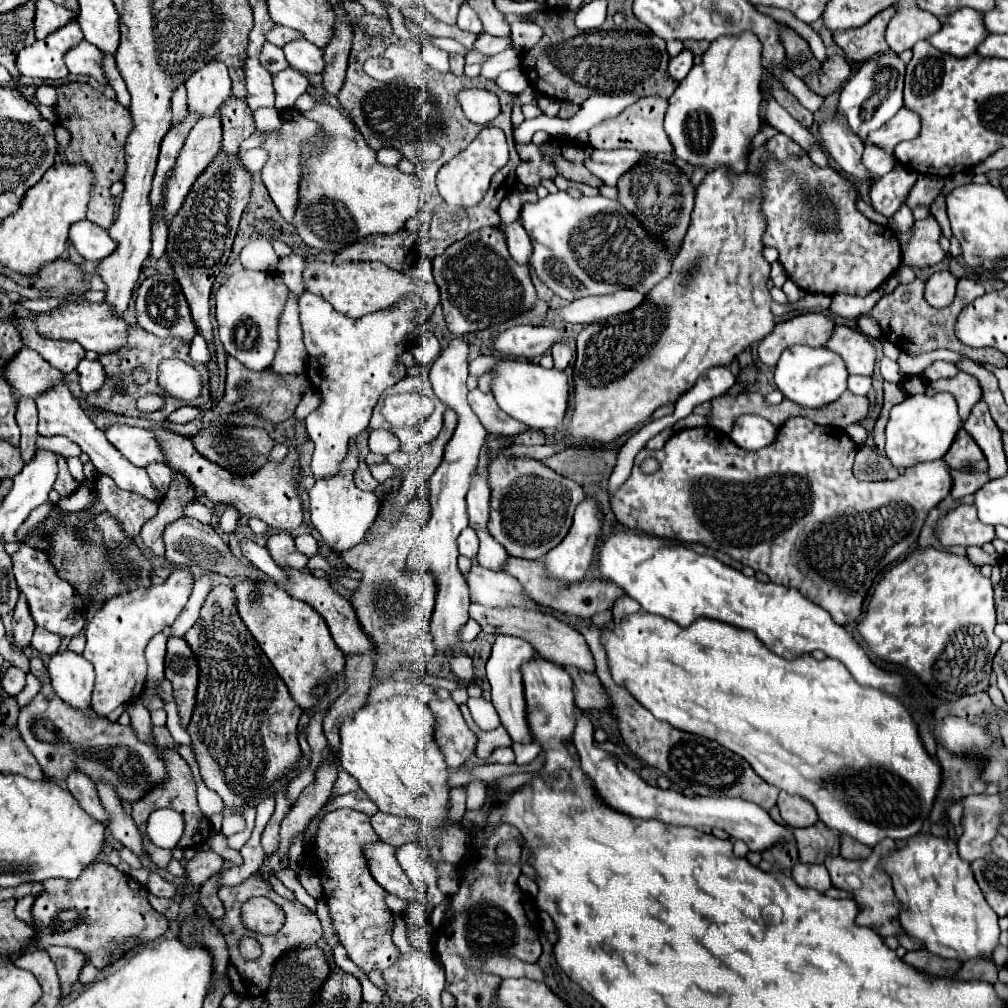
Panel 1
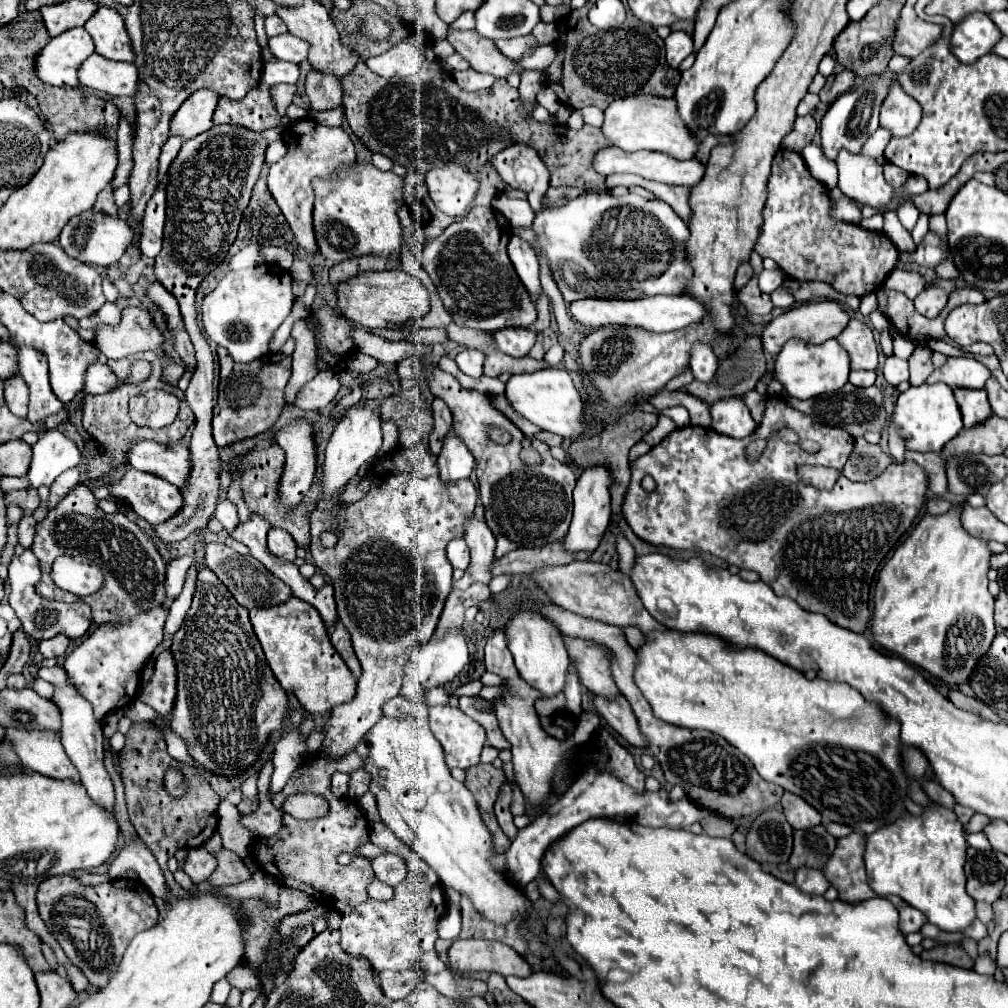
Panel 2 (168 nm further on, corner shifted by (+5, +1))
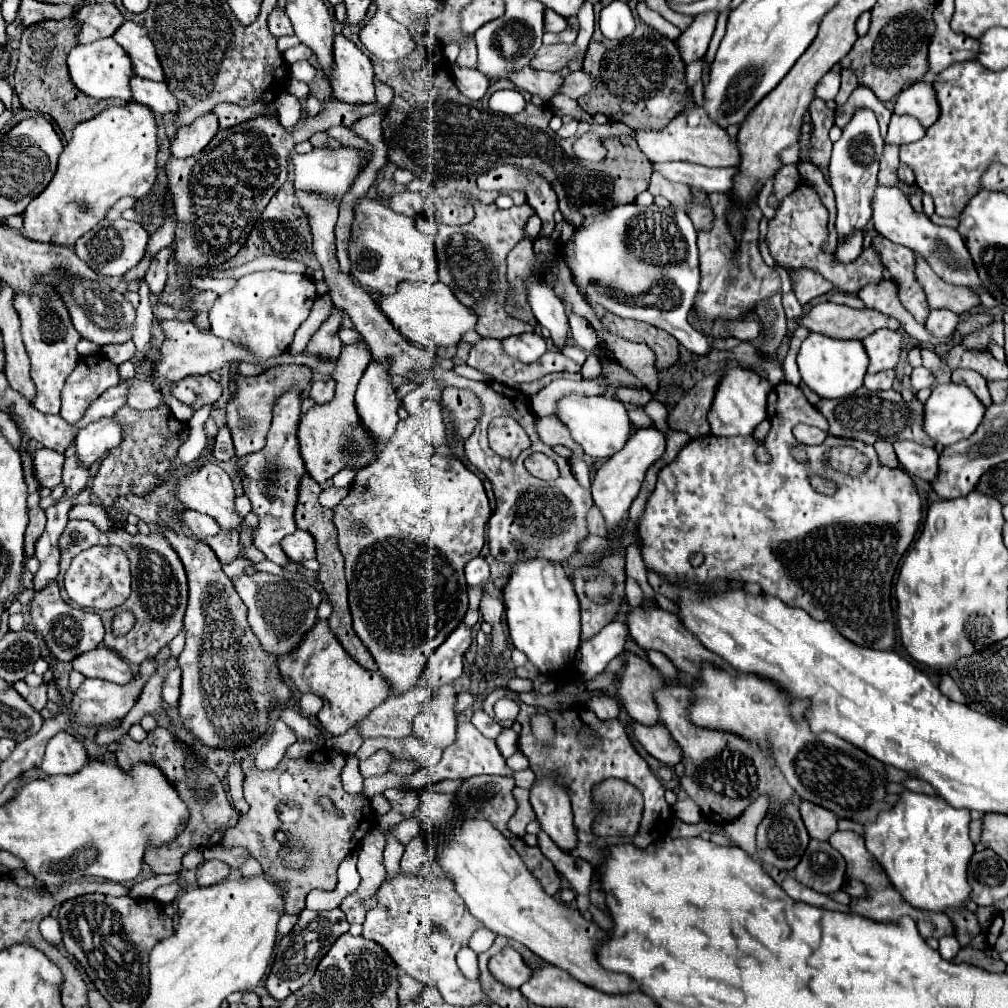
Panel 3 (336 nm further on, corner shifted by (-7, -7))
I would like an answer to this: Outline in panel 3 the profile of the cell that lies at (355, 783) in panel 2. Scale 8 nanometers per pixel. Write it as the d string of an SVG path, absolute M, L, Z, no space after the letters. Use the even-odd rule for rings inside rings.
M380 750L374 756L370 756L370 758L366 758L366 760L360 762L360 772L362 772L364 778L368 778L368 776L380 776L380 774L388 772L390 762L392 762L392 754L388 750Z

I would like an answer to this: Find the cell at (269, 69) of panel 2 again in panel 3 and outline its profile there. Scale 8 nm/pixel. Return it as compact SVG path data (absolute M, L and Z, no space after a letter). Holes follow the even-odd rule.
M302 60L302 62L290 64L290 76L296 78L296 80L300 80L300 82L306 82L308 84L316 76L316 70L306 60Z

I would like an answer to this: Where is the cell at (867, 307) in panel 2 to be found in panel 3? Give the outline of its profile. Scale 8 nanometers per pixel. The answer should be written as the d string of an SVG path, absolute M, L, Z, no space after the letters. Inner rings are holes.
M882 280L882 282L872 282L868 286L864 286L858 292L858 298L868 306L868 308L878 308L880 312L894 316L900 320L902 328L906 330L906 334L918 338L920 342L930 342L930 344L948 344L950 338L946 340L934 340L934 336L930 336L926 332L926 328L922 324L918 324L910 312L900 304L898 298L898 288L892 280Z

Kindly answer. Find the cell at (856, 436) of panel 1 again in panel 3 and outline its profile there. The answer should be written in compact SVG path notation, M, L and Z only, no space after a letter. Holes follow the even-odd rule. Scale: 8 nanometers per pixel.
M908 440L894 442L894 450L898 456L898 462L910 476L918 476L922 480L934 480L934 474L938 472L938 450L928 448L922 444L914 444Z

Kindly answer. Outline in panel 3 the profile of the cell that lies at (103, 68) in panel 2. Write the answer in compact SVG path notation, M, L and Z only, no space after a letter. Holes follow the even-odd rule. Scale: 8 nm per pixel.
M136 76L134 80L130 80L130 88L132 88L134 100L150 106L154 112L158 112L158 114L176 114L178 112L180 104L164 82L154 82L154 80Z

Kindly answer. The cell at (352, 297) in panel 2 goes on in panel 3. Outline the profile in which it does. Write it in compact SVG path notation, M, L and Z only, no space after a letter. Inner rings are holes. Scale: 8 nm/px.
M400 284L398 292L392 296L384 296L380 302L382 312L386 312L388 320L398 328L398 332L410 340L412 344L420 344L430 354L439 348L458 346L462 336L468 330L476 328L478 316L472 308L466 308L450 290L450 286L436 284Z

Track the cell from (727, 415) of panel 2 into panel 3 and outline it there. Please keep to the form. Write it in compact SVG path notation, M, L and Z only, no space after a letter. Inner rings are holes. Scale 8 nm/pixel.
M728 368L718 382L710 412L708 424L714 436L750 436L754 428L768 418L766 414L766 396L772 384L768 378L762 378L754 370L748 368Z

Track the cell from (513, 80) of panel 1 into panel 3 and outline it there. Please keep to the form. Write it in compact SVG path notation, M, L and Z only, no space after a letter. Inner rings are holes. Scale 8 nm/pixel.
M452 64L450 68L452 72L452 80L456 84L456 88L470 100L478 100L486 94L490 82L486 80L486 76L478 74L476 70L470 70L470 68L460 68L456 64Z

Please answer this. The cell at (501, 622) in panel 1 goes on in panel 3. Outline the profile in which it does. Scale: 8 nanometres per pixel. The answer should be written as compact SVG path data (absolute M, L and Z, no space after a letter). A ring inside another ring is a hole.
M630 654L620 672L618 700L636 722L656 726L660 720L654 692L662 686L666 686L662 674L650 662Z

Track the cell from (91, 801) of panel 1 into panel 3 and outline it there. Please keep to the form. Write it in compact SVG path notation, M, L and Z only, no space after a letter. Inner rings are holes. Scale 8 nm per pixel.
M58 732L50 738L40 768L48 776L74 774L86 762L88 762L88 756L86 756L86 750L82 748L82 744L70 732Z

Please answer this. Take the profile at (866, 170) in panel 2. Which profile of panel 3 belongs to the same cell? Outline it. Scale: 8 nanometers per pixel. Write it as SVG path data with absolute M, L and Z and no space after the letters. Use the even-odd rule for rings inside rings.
M878 186L874 192L874 228L878 234L886 236L888 240L906 246L910 250L914 250L916 254L920 254L928 266L948 284L956 284L956 286L968 286L968 288L978 288L982 286L976 266L970 258L970 252L962 240L962 236L958 234L958 230L954 228L946 228L946 226L936 226L934 222L930 222L930 218L926 214L918 214L912 210L908 198L898 190L898 188L884 188Z

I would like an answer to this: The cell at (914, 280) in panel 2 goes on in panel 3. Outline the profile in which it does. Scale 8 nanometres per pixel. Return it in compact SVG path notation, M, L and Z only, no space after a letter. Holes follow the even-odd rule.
M918 258L918 266L916 266L916 276L918 282L924 286L924 292L928 296L928 304L930 308L946 308L958 316L966 314L968 310L980 306L980 296L976 292L972 292L970 288L958 288L952 284L946 284L944 280L938 280L938 276L934 276L932 268Z

